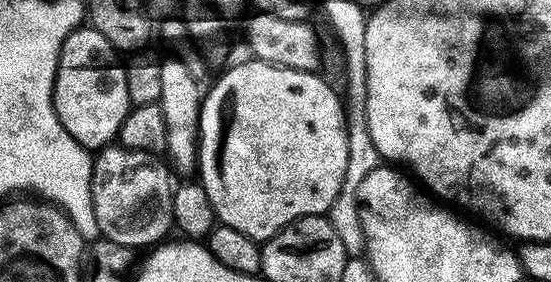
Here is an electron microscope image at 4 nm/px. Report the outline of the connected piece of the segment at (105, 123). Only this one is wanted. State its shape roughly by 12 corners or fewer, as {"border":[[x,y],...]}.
{"border":[[92,28],[62,45],[60,124],[85,150],[119,141],[126,66]]}

